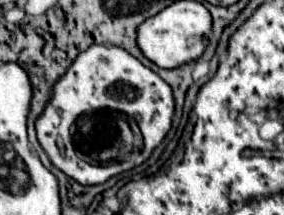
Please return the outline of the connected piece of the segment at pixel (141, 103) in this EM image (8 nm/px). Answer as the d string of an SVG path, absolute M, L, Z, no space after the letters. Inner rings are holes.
M91 44L87 50L77 54L77 58L65 70L65 74L53 84L53 94L35 122L35 130L39 144L47 152L51 164L69 178L77 180L79 184L89 186L89 184L101 184L111 176L131 170L133 166L145 162L151 156L153 148L169 132L173 110L175 110L175 100L171 86L165 80L161 80L151 68L143 66L137 58L133 58L129 52L125 52L119 46ZM89 108L121 108L121 112L129 112L129 116L137 120L137 126L145 136L145 148L137 156L133 156L133 160L109 164L85 164L85 160L77 156L73 140L69 140L69 128L73 120L77 120L81 112L89 112Z

